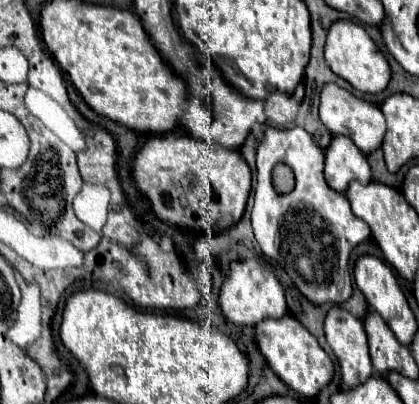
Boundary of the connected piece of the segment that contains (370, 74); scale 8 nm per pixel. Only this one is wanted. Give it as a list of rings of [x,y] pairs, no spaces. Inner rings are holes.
[[[336,20],[328,28],[324,58],[332,72],[336,72],[344,80],[348,80],[356,90],[362,90],[362,92],[372,92],[372,94],[382,92],[388,86],[390,76],[392,76],[384,54],[376,48],[376,44],[366,34],[366,30],[350,20]]]

